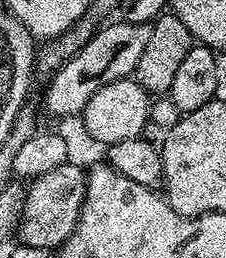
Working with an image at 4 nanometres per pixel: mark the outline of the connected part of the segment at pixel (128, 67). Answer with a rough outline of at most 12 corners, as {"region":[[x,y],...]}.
{"region":[[109,22],[51,76],[44,107],[64,119],[127,79],[149,24]]}

